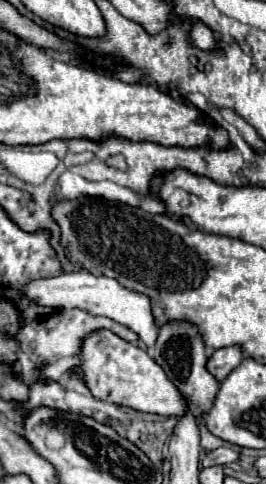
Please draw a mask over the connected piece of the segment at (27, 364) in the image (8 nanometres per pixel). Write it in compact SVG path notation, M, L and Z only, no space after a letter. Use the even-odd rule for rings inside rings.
M60 309L60 311L54 311L54 315L46 317L46 319L40 319L36 323L36 329L28 329L28 327L22 327L16 335L16 341L20 343L19 361L22 365L22 373L26 377L26 383L29 384L30 379L33 378L34 369L41 364L50 364L54 361L58 361L60 357L76 357L80 353L80 347L82 347L82 339L90 333L90 331L96 331L96 329L110 329L114 331L116 335L120 335L122 339L126 341L136 341L138 335L134 331L128 331L128 327L108 319L108 317L94 317L82 309Z

